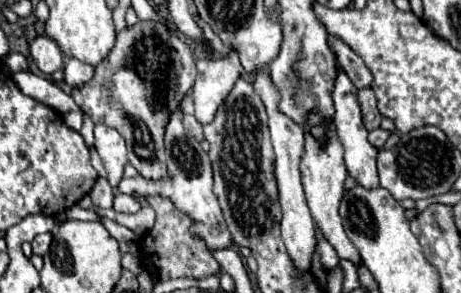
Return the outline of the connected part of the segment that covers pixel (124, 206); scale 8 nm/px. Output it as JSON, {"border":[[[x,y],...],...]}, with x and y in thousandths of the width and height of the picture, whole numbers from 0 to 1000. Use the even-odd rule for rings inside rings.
{"border":[[[254,659],[249,666],[249,686],[245,686],[245,713],[258,720],[258,727],[297,727],[306,713],[306,700],[302,700],[297,672]]]}

